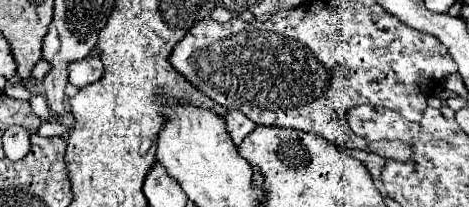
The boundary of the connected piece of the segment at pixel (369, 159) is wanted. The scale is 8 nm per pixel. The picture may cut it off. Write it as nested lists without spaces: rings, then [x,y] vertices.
[[[348,149],[346,153],[350,153],[350,157],[356,157],[356,159],[360,159],[360,161],[366,165],[366,169],[370,171],[370,175],[372,175],[372,179],[374,179],[374,185],[382,191],[380,173],[382,173],[382,169],[384,169],[384,159],[382,159],[380,155],[374,155],[372,151],[362,151],[362,149]]]

